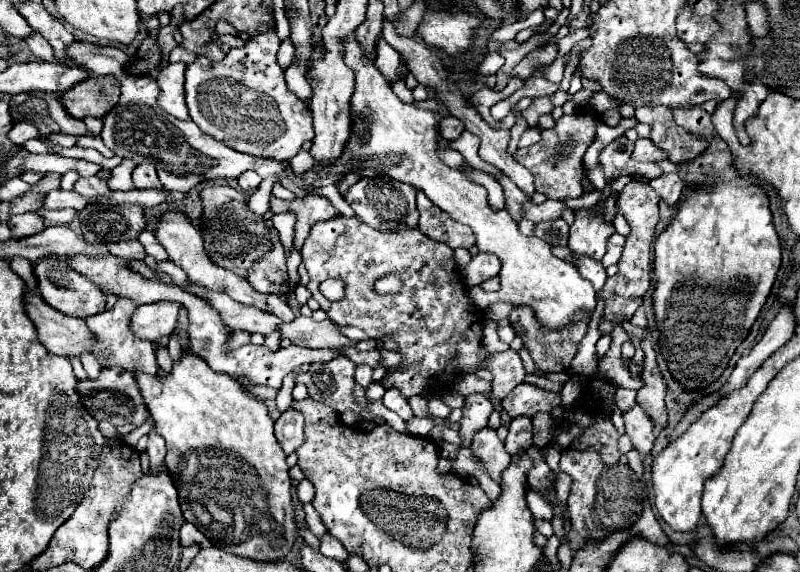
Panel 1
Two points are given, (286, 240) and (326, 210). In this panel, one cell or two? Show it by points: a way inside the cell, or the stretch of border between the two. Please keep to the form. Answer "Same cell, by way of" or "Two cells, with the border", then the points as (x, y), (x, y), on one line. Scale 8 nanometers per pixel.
Two cells, with the border (275, 214), (288, 211), (293, 211), (294, 213), (296, 213), (295, 236), (293, 246)

